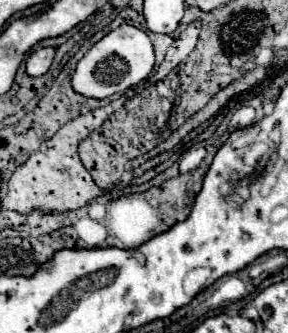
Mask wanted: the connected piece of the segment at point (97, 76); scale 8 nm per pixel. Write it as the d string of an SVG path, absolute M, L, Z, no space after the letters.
M120 25L100 39L76 65L72 87L76 93L92 99L106 99L114 93L126 91L130 85L146 79L154 67L154 49L150 37L132 25Z

